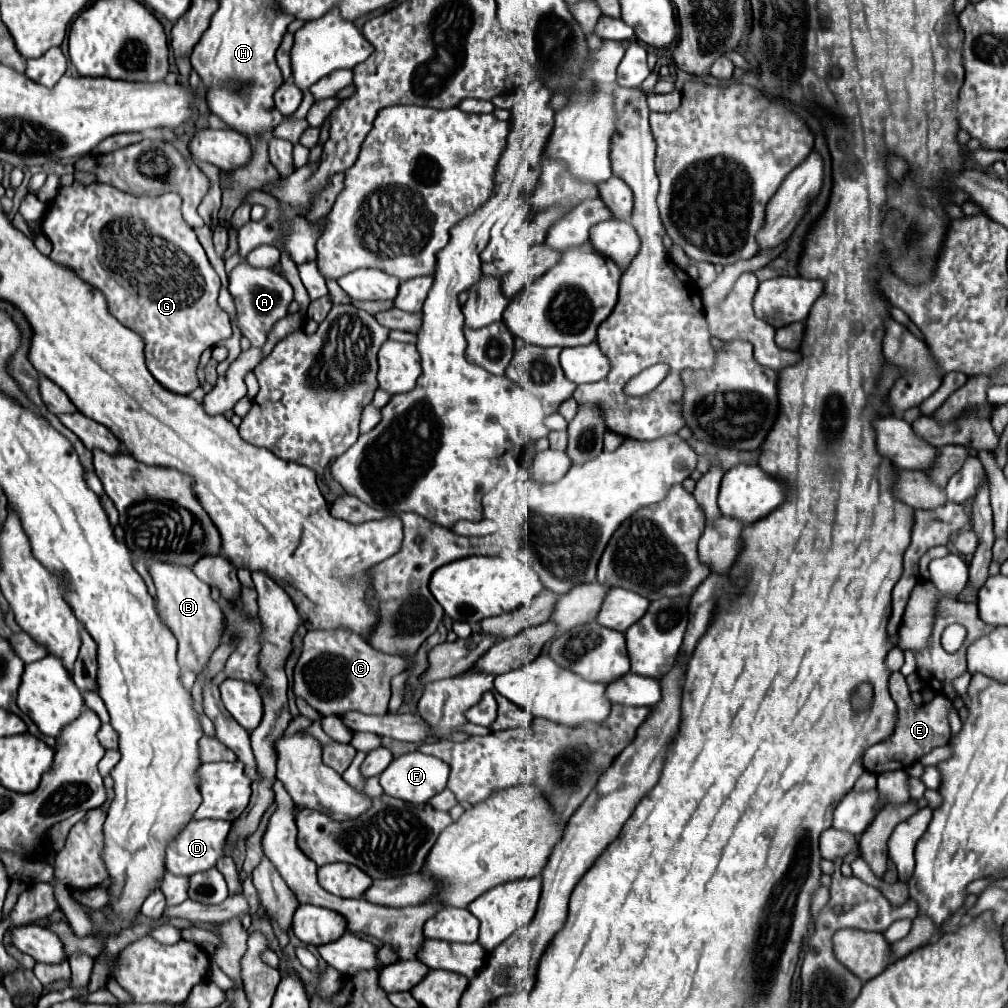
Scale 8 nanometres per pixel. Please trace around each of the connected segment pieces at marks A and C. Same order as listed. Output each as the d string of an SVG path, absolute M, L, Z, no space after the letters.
M246 262L238 264L232 272L230 272L230 286L228 286L234 304L236 304L236 312L238 312L238 326L242 336L246 336L250 340L252 346L262 348L266 342L266 334L268 330L286 316L288 304L292 302L292 286L274 270L264 270L264 268L252 268Z
M314 630L306 632L302 638L302 654L294 668L294 694L304 698L314 710L322 716L344 716L346 712L372 712L372 714L386 714L388 700L390 700L390 678L404 672L406 662L402 656L384 654L372 648L362 636L350 630Z

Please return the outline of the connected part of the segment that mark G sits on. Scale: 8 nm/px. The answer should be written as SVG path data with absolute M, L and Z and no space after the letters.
M74 182L56 192L40 226L44 236L52 242L50 260L70 268L78 278L84 278L86 284L100 290L106 298L108 312L118 318L120 324L142 336L150 374L164 388L176 394L190 394L198 388L196 366L202 352L230 338L232 328L228 314L216 302L220 278L210 266L194 230L184 222L182 214L178 216L178 224L172 224L174 214L154 216L152 202L154 198L150 196L134 196L100 182L88 186Z

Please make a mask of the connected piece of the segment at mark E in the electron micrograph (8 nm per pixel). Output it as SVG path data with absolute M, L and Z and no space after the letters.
M894 672L890 676L890 694L896 702L896 730L890 734L890 738L882 740L880 744L874 744L864 754L864 766L872 774L882 774L890 770L902 770L918 762L924 754L938 746L946 746L950 742L950 724L948 724L948 712L952 708L952 702L944 694L936 694L928 704L916 706L910 698L908 684L900 672Z

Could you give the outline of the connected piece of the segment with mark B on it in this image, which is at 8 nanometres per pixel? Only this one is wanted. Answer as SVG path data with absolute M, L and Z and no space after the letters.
M154 562L150 564L150 574L158 592L156 608L160 612L160 618L178 640L178 664L180 668L192 670L196 676L200 676L206 670L212 652L222 640L222 626L226 626L222 608L210 598L210 586L206 582L200 582L192 568Z

